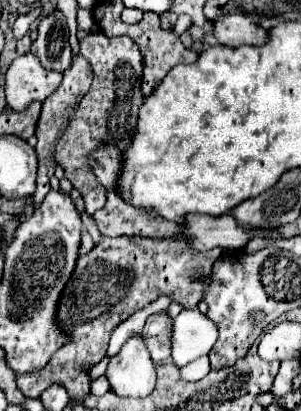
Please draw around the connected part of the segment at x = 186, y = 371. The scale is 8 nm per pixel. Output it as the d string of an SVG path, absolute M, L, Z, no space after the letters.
M203 356L203 358L197 358L193 362L189 362L187 366L181 366L181 378L183 380L189 380L189 382L197 382L201 378L205 378L209 374L209 358Z

